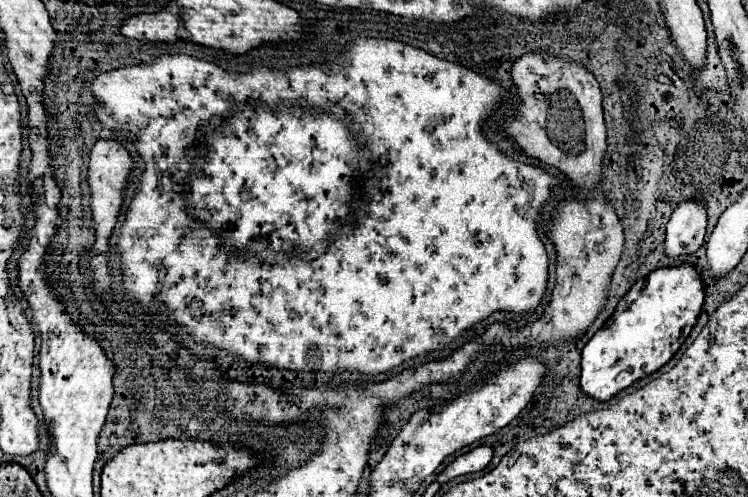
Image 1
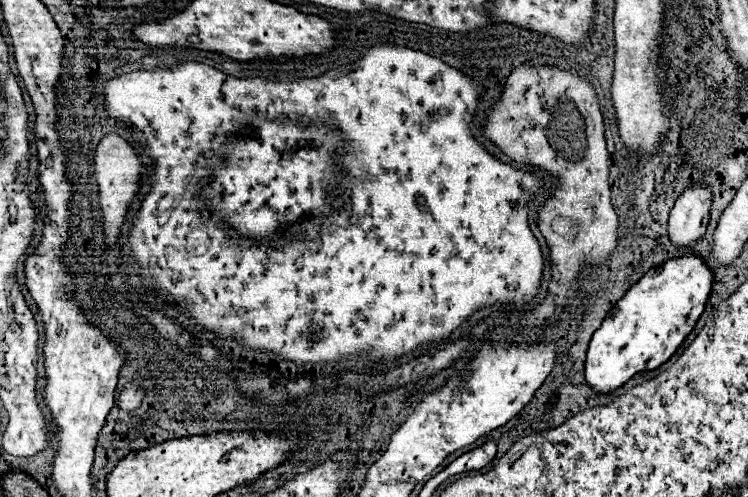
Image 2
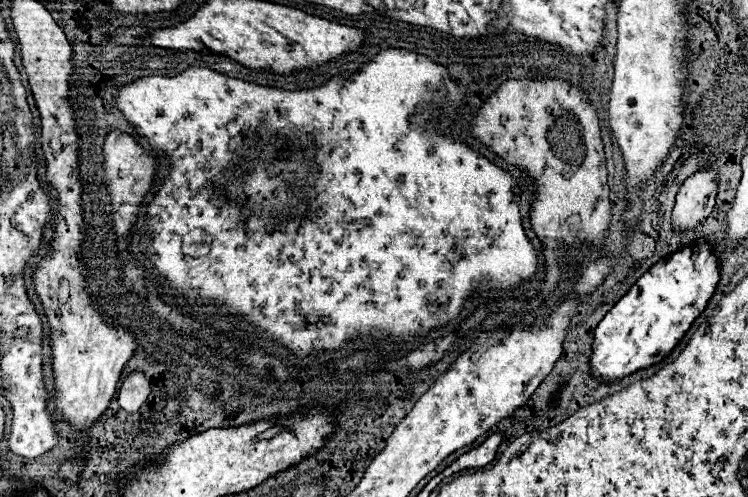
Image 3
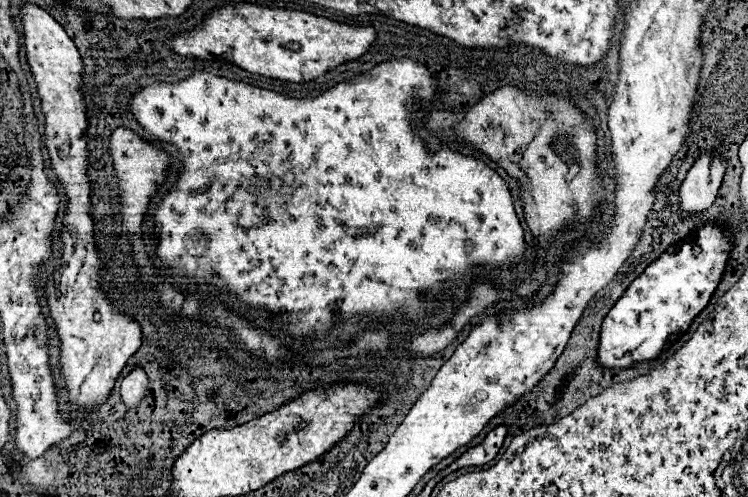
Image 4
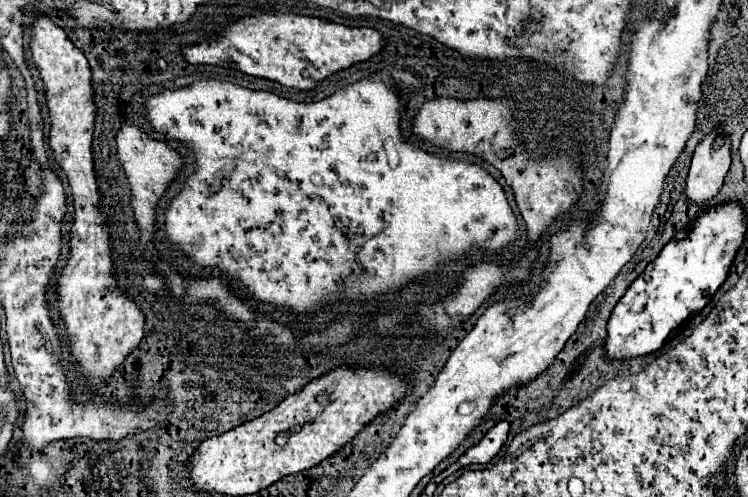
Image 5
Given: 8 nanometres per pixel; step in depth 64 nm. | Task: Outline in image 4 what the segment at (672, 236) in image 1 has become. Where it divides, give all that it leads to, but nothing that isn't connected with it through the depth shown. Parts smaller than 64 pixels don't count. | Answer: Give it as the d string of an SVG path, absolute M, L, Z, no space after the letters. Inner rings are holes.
M702 152L680 186L682 214L690 216L706 212L718 196L724 172L726 160L720 154Z

